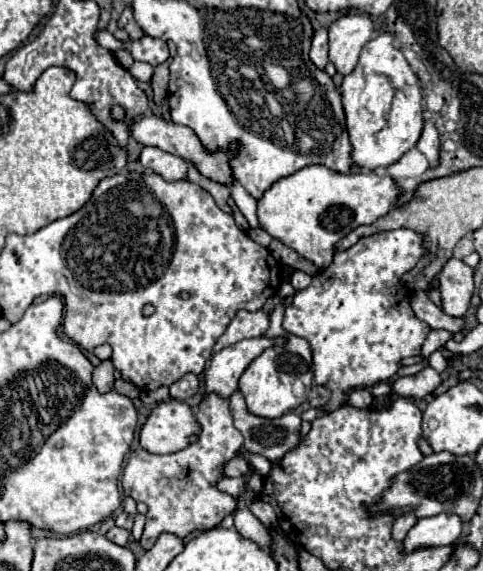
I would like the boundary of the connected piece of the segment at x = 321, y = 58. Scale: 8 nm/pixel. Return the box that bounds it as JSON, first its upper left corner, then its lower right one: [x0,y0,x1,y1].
[310,27,328,69]

